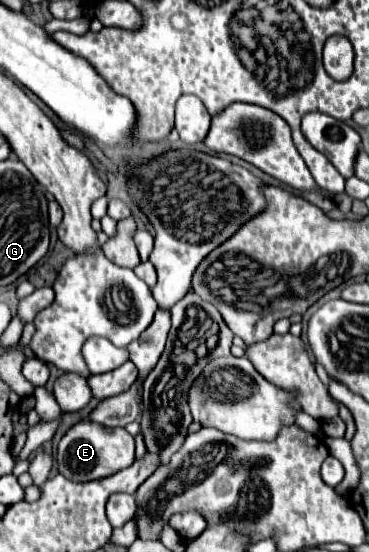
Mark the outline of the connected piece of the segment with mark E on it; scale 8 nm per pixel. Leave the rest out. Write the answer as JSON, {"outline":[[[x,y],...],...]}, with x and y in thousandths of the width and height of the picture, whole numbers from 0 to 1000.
{"outline":[[[214,763],[198,770],[160,799],[154,810],[154,853],[176,861],[187,871],[252,871],[295,864],[366,835],[366,799],[339,777],[290,777],[279,770],[257,770],[252,763]]]}

